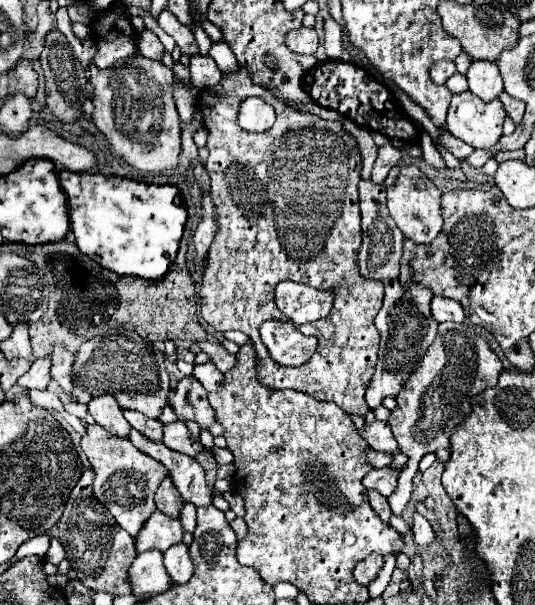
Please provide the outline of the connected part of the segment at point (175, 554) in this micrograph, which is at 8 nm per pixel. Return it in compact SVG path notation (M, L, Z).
M183 542L175 544L173 548L169 548L165 552L165 568L169 570L169 576L177 582L183 584L191 578L193 574L193 560L189 554L189 546L185 546Z

